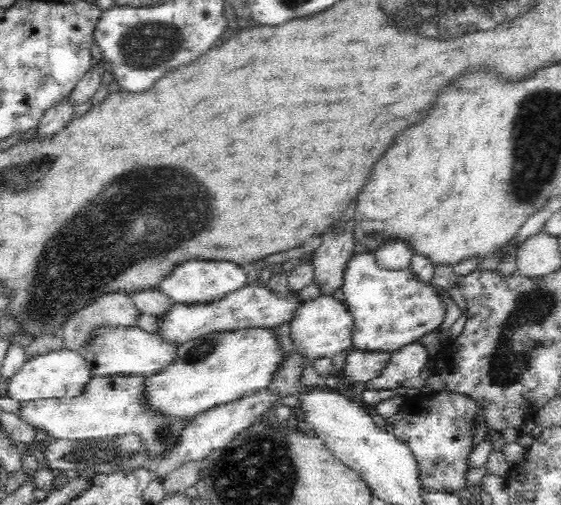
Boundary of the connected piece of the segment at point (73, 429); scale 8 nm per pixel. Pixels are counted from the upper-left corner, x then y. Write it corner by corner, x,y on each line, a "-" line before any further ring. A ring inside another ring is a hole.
92,375
78,397
48,398
21,404
16,414
33,428
41,428
50,440
93,441
135,435
143,441
149,460
158,460
178,444
182,430
191,418
173,418
161,414
146,402
146,377
135,375

